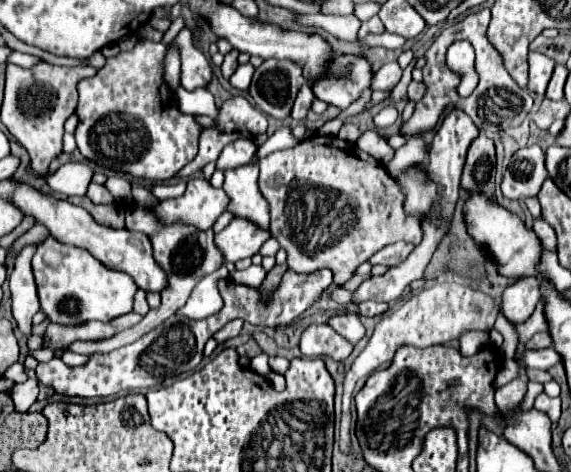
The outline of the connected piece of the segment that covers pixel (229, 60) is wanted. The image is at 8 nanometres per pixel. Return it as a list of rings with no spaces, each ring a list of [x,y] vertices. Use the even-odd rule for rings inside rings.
[[[230,51],[228,55],[224,55],[224,63],[222,63],[224,79],[230,79],[230,75],[236,71],[236,67],[238,67],[238,51]]]

